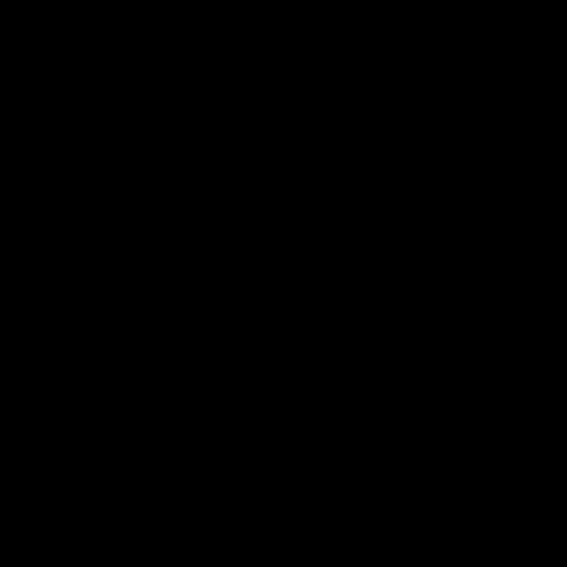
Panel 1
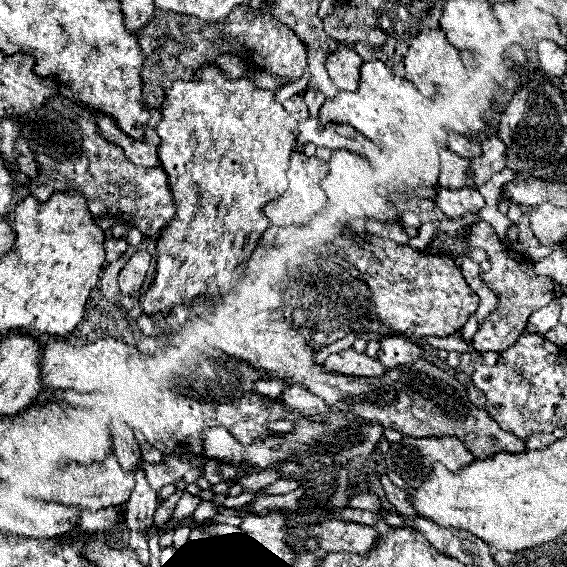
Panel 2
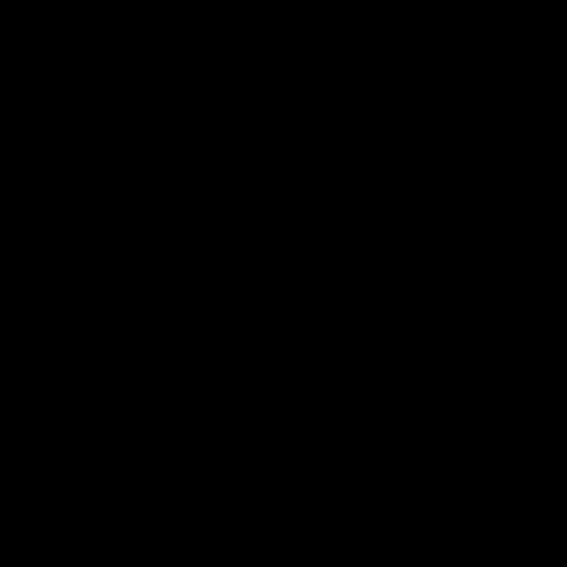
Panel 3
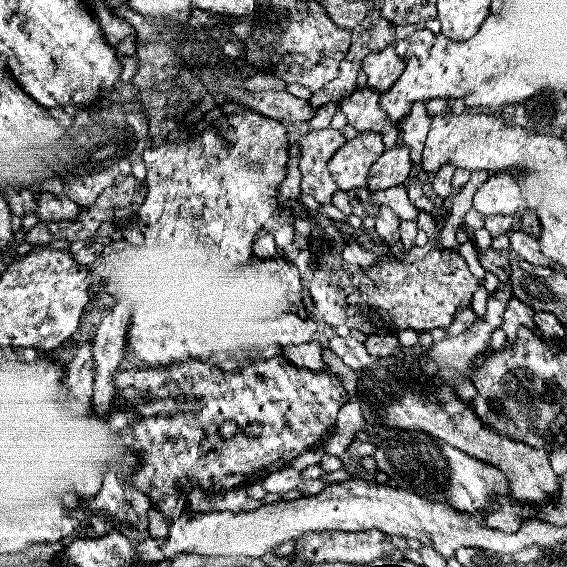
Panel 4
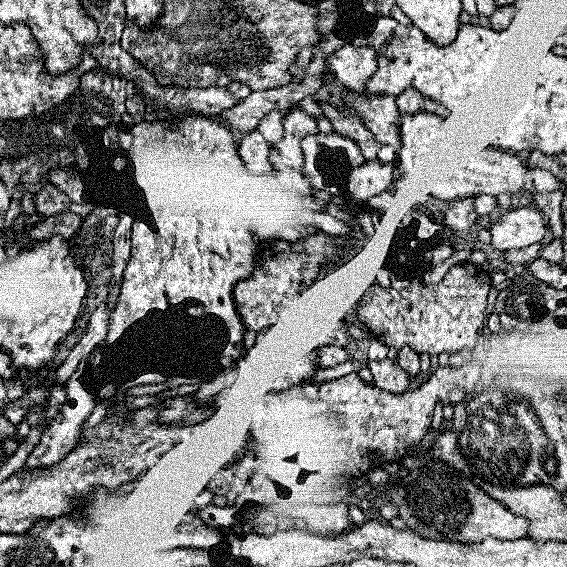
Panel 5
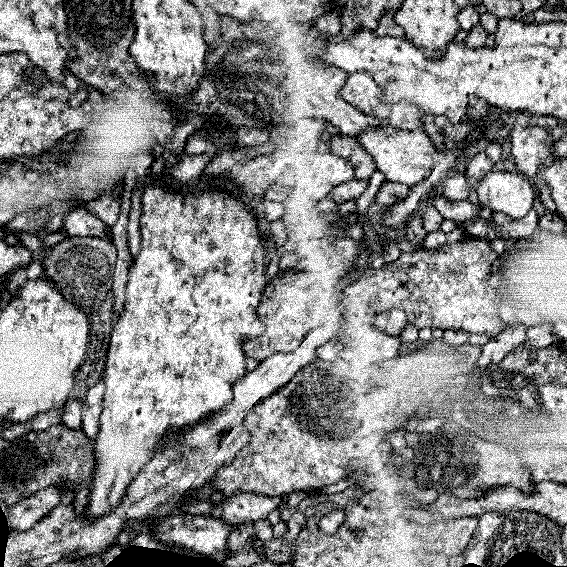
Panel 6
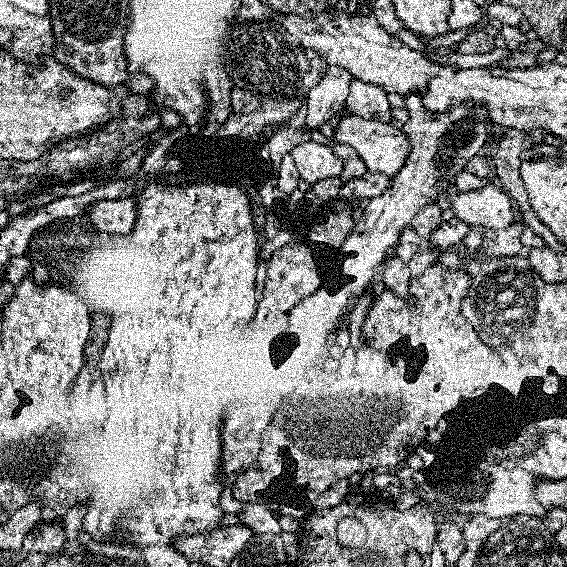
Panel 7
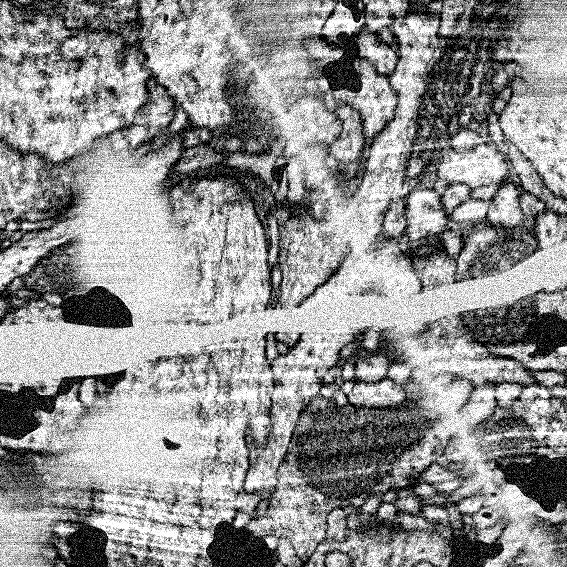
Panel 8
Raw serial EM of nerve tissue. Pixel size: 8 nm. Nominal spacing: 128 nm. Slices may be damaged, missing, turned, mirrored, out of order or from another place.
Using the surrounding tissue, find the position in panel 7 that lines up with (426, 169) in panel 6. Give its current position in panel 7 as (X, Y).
(425, 163)

